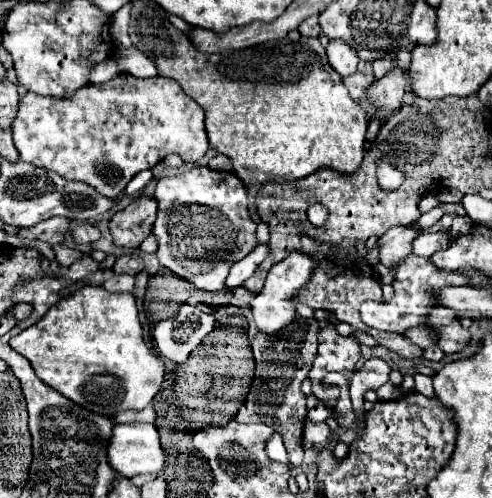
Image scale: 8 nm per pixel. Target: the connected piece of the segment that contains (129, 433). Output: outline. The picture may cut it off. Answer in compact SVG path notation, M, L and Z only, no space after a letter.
M141 422L115 424L113 434L109 438L109 446L107 446L107 458L109 458L109 466L125 478L133 478L137 474L161 472L165 464L165 452L159 444L159 432L155 424L141 424Z

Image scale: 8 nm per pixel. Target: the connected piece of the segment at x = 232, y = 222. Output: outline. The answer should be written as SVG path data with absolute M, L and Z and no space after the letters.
M207 166L169 178L155 186L157 218L153 234L157 238L159 266L185 278L199 290L219 292L225 288L229 268L245 258L255 246L257 224L249 218L247 190L233 172L217 172Z

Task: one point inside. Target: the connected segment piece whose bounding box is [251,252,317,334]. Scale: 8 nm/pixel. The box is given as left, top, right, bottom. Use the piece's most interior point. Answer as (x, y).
(272, 309)

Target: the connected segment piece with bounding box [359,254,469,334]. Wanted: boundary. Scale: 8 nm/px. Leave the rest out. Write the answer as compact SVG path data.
M409 254L395 268L395 274L393 274L395 296L389 302L382 300L363 302L359 308L359 314L361 314L363 324L367 324L369 328L377 328L381 332L405 334L405 330L409 330L409 328L429 326L427 324L429 310L439 306L437 294L445 286L463 286L463 284L469 284L467 276L463 276L459 272L445 272L443 274L441 270L437 270L437 266L433 266L433 262L429 262L429 258L419 258L417 254Z

